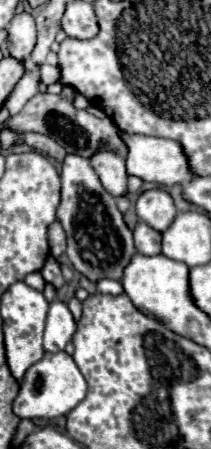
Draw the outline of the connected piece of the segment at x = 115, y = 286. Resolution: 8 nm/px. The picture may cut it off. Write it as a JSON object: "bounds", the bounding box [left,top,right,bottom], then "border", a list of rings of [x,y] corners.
{"bounds":[96,280,124,296],"border":[[[100,280],[100,282],[96,282],[96,288],[98,288],[98,292],[112,294],[112,296],[118,296],[124,292],[124,288],[118,280]]]}

